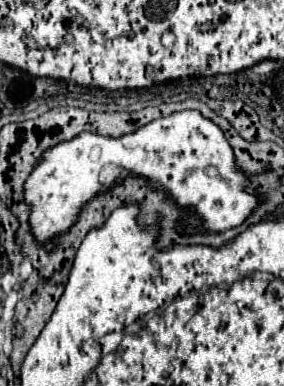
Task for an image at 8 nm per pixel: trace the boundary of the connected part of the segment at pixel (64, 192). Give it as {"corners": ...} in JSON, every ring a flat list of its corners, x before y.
{"corners":[[185,110,169,114,165,118,157,118,125,136,113,138,113,136,99,136,95,132,81,132,81,136,75,136,73,140,65,140,61,144,55,144,53,148,47,148,45,156,41,156,41,160,35,164,23,188,25,204,29,204,31,234,39,244,49,244,53,236,61,236,61,232,69,232,69,228,77,224,77,212,81,212,81,208,89,200,93,200,93,196,99,196,103,192,103,188,97,184,97,176,105,164,121,166,131,174,149,180,149,188,161,188,161,192,169,192,169,196,177,200,177,208,185,212,193,210,193,214,199,216,201,220,199,230,211,234,221,234,229,228,241,226,245,218,249,218,253,210,259,206,259,202,265,200,263,194,245,192,249,176,237,164,233,148,225,140,225,132,221,132,221,128,213,124,209,118,201,116,201,112]]}

